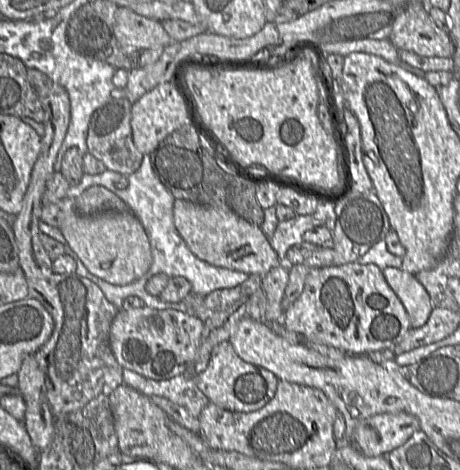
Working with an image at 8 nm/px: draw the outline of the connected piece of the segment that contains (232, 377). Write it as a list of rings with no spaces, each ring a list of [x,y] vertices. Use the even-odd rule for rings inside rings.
[[[229,341],[215,346],[207,367],[194,377],[194,382],[210,402],[231,412],[254,412],[274,396],[279,379],[270,371],[243,361]]]

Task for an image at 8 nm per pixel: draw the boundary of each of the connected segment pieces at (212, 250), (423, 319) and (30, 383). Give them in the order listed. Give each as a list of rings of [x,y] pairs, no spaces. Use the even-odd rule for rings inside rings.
[[[175,199],[173,220],[177,232],[189,250],[210,265],[260,276],[281,265],[281,260],[261,227],[247,222],[228,207],[202,206]]]
[[[387,267],[382,270],[389,287],[403,304],[411,328],[422,327],[429,319],[434,308],[430,296],[415,275],[401,268]]]
[[[34,354],[23,359],[17,375],[16,388],[26,404],[23,424],[35,448],[43,451],[55,436],[55,426],[46,396],[45,376]]]

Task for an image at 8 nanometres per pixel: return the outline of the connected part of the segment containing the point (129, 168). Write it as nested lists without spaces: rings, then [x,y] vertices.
[[[111,97],[91,116],[86,145],[87,152],[102,162],[107,170],[129,176],[137,171],[143,160],[143,154],[135,147],[131,130],[132,103],[126,98]]]

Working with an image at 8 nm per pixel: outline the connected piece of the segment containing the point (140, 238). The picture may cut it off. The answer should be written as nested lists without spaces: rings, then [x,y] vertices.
[[[132,212],[67,217],[60,230],[87,270],[112,285],[124,286],[138,280],[152,264],[148,236]]]

